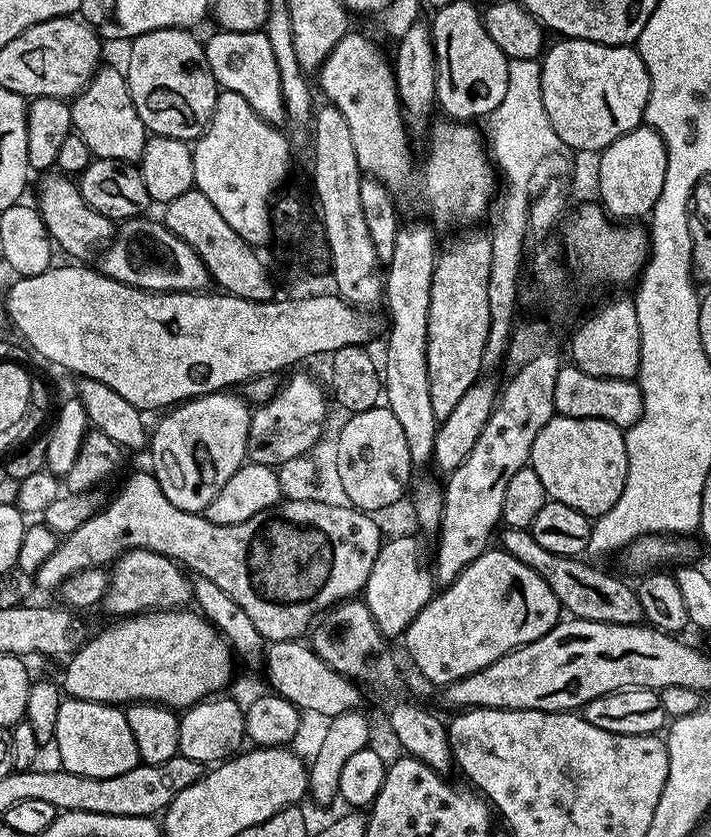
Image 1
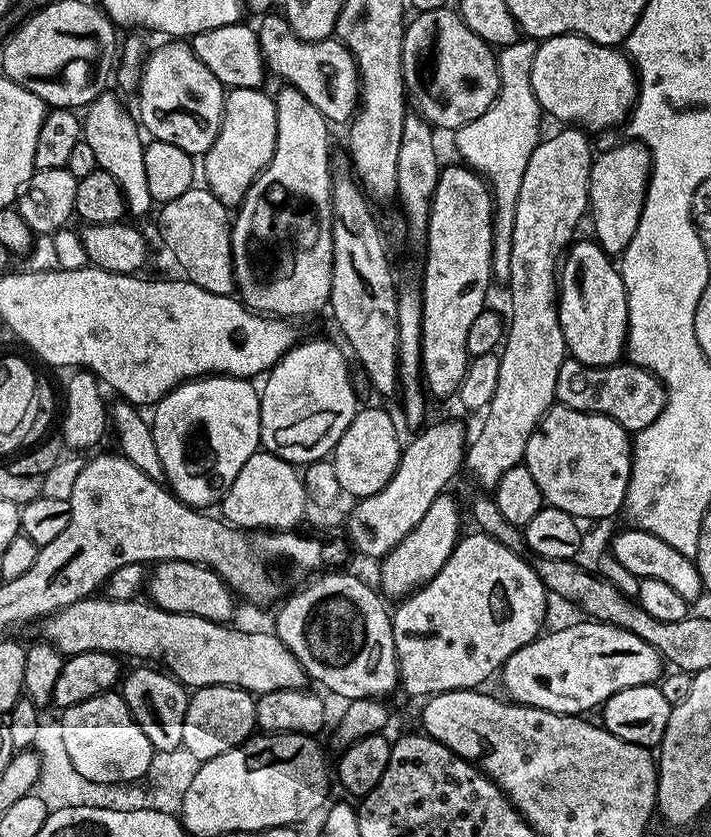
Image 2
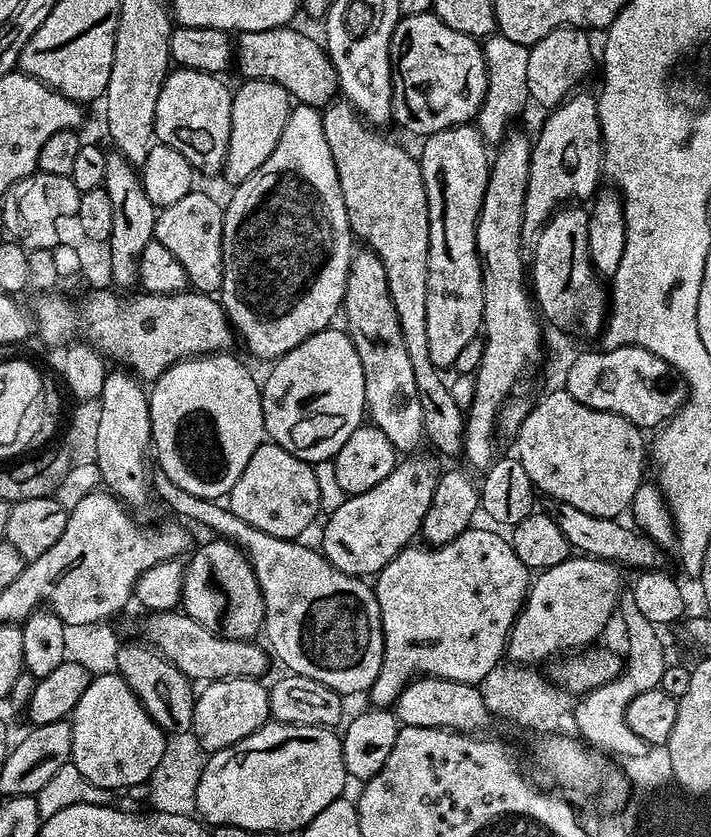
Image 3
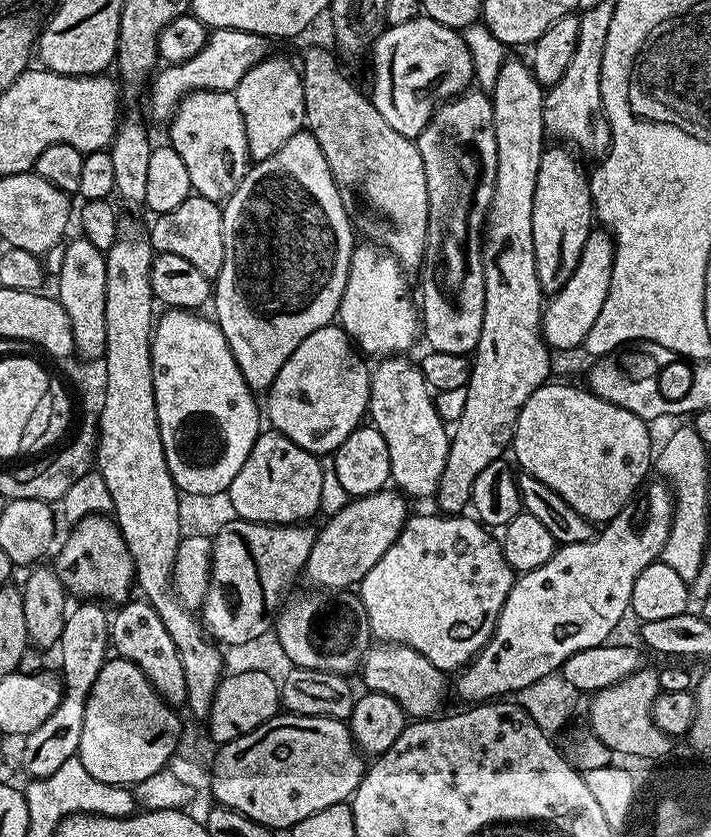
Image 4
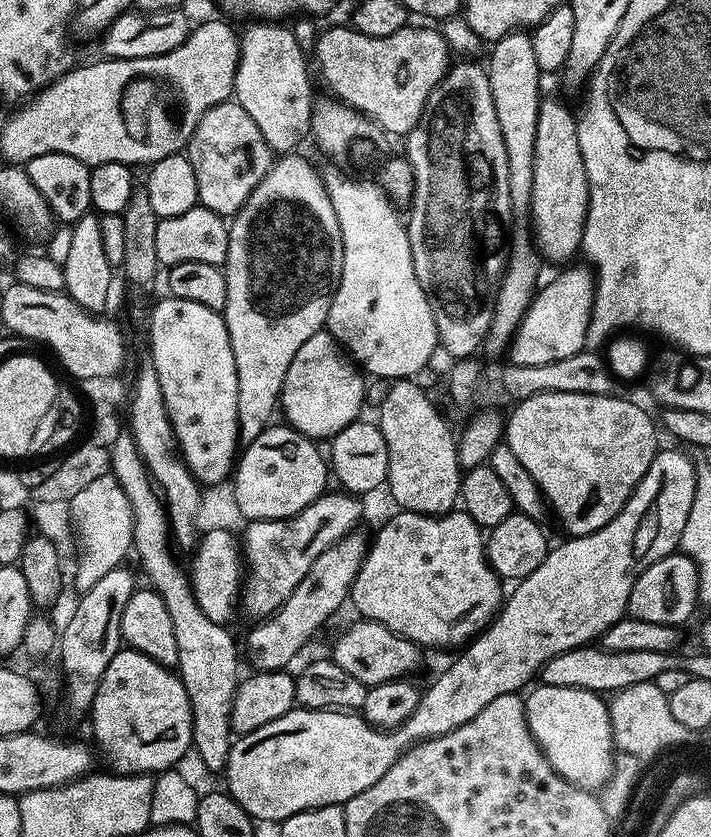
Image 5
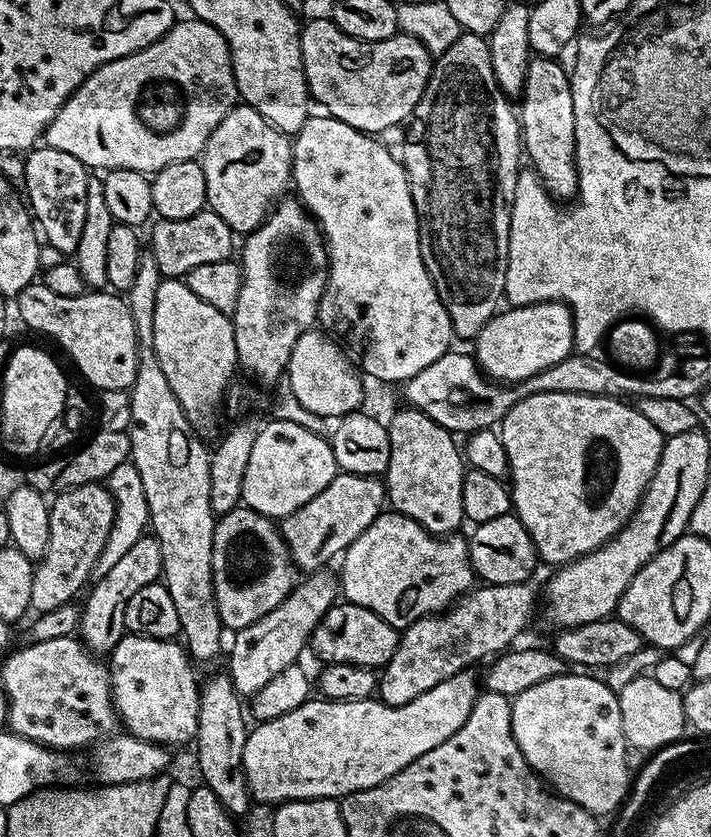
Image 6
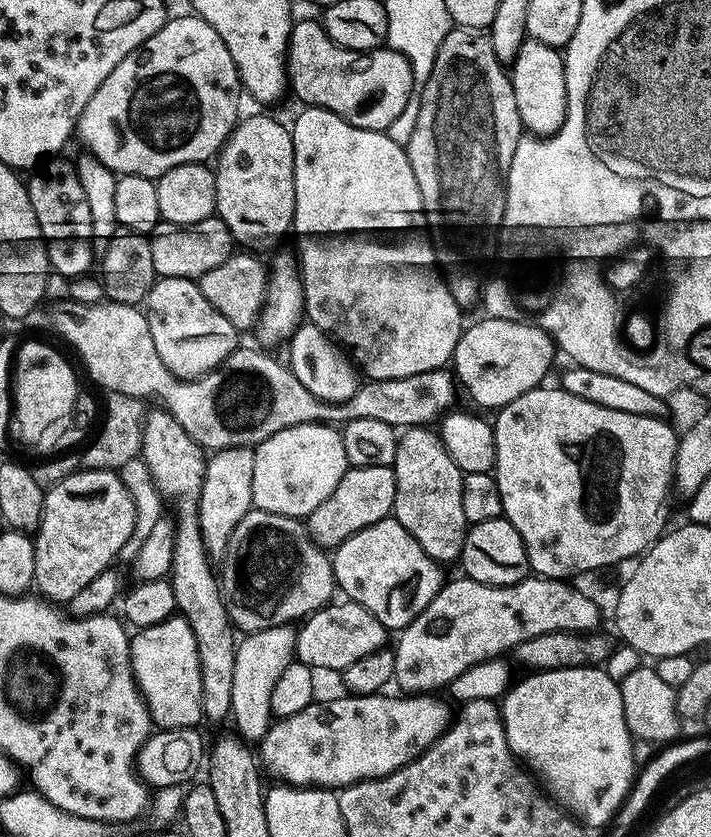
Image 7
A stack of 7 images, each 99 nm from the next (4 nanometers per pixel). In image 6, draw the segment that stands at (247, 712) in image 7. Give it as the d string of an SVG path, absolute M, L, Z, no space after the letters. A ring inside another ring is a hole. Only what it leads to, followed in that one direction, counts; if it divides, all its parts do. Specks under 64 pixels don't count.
M317 570L305 575L303 580L293 588L287 599L274 610L270 610L270 614L258 618L258 622L254 622L250 626L239 629L233 635L236 637L233 638L232 649L228 652L228 668L226 668L226 674L232 679L237 694L242 698L251 698L254 694L258 694L258 690L262 690L266 686L266 682L270 682L270 678L282 674L282 670L286 670L286 666L297 663L301 659L299 656L309 647L312 631L316 629L321 618L330 611L332 605L337 603L337 600L337 577L333 573L331 576L328 570Z

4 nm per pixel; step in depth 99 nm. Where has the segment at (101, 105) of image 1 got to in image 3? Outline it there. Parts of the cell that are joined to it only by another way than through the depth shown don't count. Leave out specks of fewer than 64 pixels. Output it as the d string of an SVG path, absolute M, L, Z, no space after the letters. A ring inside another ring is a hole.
M115 150L109 151L106 158L104 189L106 194L110 194L110 202L114 209L114 230L110 230L110 238L107 241L113 271L112 283L117 289L132 290L137 287L140 279L138 261L142 250L146 250L146 246L156 235L158 209L152 205L150 198L146 198L139 171Z

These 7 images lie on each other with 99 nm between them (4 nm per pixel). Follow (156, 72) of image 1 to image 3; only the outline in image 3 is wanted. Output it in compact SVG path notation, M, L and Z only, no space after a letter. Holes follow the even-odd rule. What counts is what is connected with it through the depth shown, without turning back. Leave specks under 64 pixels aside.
M173 67L168 77L164 79L164 85L158 94L158 106L154 110L155 139L178 150L178 154L182 154L182 158L186 158L186 162L190 162L197 173L219 173L224 167L224 159L228 153L233 89L227 88L220 80L223 79L219 75L210 72Z

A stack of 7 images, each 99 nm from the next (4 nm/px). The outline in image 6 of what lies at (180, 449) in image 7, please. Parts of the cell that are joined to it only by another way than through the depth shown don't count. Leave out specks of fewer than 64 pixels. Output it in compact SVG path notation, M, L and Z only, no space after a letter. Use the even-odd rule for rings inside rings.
M150 250L141 251L138 274L126 290L126 303L134 318L134 330L138 342L138 370L128 392L132 427L128 429L132 454L130 462L142 478L142 490L145 491L149 515L149 525L159 542L162 551L162 582L173 599L174 610L178 613L181 635L189 657L200 662L212 661L220 652L224 627L218 614L217 602L213 590L213 531L216 529L216 513L210 506L210 455L209 445L199 440L197 429L186 418L182 402L174 398L170 382L158 366L158 354L154 350L154 306L158 298L158 286L161 282L158 262Z

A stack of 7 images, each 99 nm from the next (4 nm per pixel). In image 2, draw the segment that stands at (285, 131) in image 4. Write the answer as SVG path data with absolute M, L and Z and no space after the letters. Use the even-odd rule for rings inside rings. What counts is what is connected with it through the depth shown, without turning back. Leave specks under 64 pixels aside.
M263 87L227 89L218 138L214 138L214 146L202 157L202 176L208 179L206 187L229 206L244 203L244 195L274 154L278 134L276 101L264 91Z

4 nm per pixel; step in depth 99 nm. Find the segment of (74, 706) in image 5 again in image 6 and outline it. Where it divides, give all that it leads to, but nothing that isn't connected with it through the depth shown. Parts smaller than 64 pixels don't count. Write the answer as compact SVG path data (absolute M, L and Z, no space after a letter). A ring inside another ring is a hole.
M146 534L142 538L138 538L138 542L134 542L134 546L130 546L129 552L105 576L101 576L95 581L96 585L93 583L87 589L88 597L86 597L86 592L80 610L78 636L89 652L111 654L114 646L118 646L118 642L126 634L124 619L130 598L134 598L134 594L138 594L138 590L142 590L142 586L157 583L161 579L162 570L162 551L159 542L154 535Z

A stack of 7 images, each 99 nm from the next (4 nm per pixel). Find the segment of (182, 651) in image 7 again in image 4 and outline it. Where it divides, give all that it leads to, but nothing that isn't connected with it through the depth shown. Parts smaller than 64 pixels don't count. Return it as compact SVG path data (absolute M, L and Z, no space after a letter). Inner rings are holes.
M108 658L104 661L92 691L92 696L86 702L80 746L84 750L88 747L100 748L102 755L109 756L108 772L101 771L100 780L107 784L134 786L141 778L150 778L150 774L165 771L170 759L177 754L176 747L182 733L181 713L166 704L152 689L146 674L142 674L134 662ZM103 688L108 692L100 692ZM100 715L108 716L108 720L100 721ZM119 720L124 725L116 724ZM127 756L128 764L120 768L120 760Z

